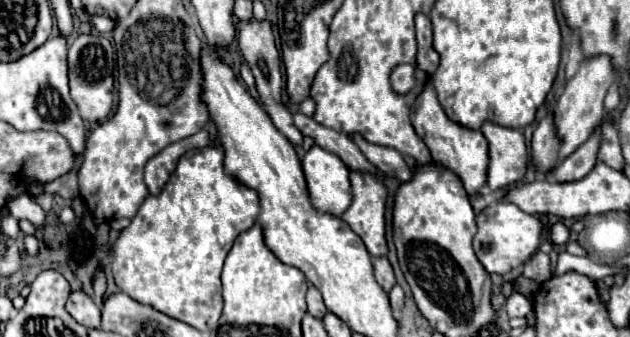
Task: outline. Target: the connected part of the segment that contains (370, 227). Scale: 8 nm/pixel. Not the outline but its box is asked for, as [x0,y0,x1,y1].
[341,170,387,256]

